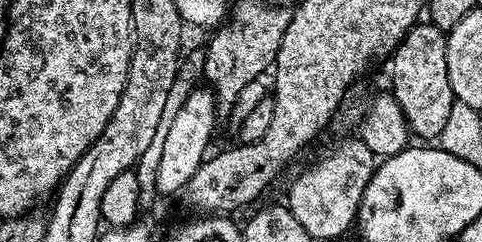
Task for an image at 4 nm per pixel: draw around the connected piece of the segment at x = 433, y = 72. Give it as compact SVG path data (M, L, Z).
M415 23L394 50L393 61L394 66L390 69L390 81L394 84L392 92L396 103L400 103L400 111L404 111L411 134L415 138L438 139L456 100L448 83L446 33L429 23Z

